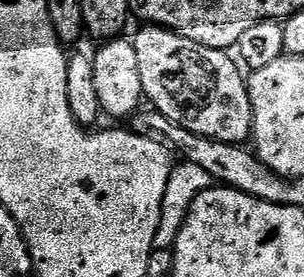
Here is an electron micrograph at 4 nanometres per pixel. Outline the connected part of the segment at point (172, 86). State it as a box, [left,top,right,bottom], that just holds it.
[132,26,254,145]

